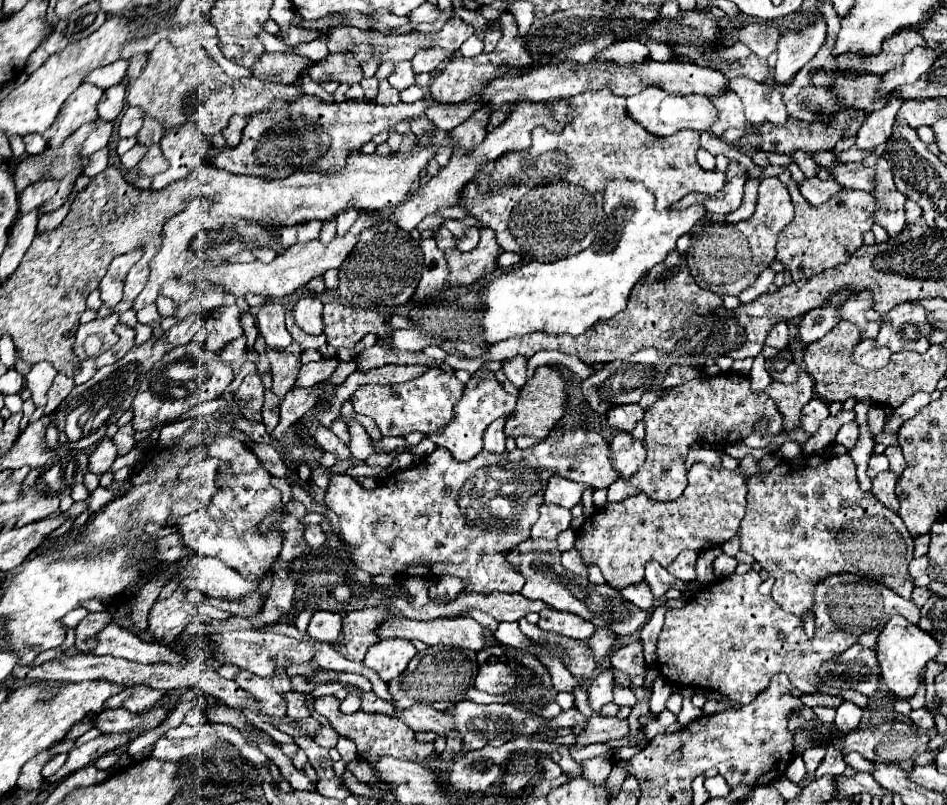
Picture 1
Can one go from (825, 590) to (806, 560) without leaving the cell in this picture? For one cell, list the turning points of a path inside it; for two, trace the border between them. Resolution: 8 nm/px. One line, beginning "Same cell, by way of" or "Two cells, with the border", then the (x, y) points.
Two cells, with the border (817, 629), (815, 613), (813, 612), (816, 586), (832, 575), (842, 573), (862, 575)

